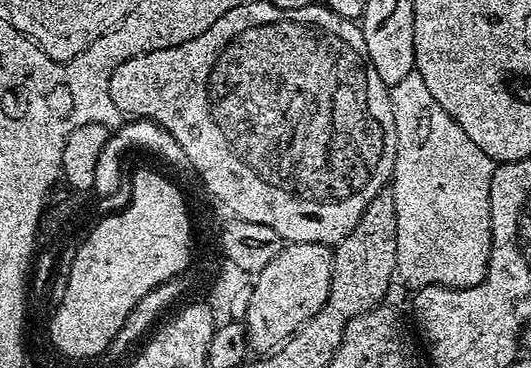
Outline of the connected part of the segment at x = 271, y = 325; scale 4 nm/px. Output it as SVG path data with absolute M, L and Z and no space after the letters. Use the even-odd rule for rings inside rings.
M294 242L285 245L255 275L256 286L251 287L252 295L248 305L246 329L249 347L268 346L275 348L310 321L326 304L332 279L332 250L322 244L313 242Z

